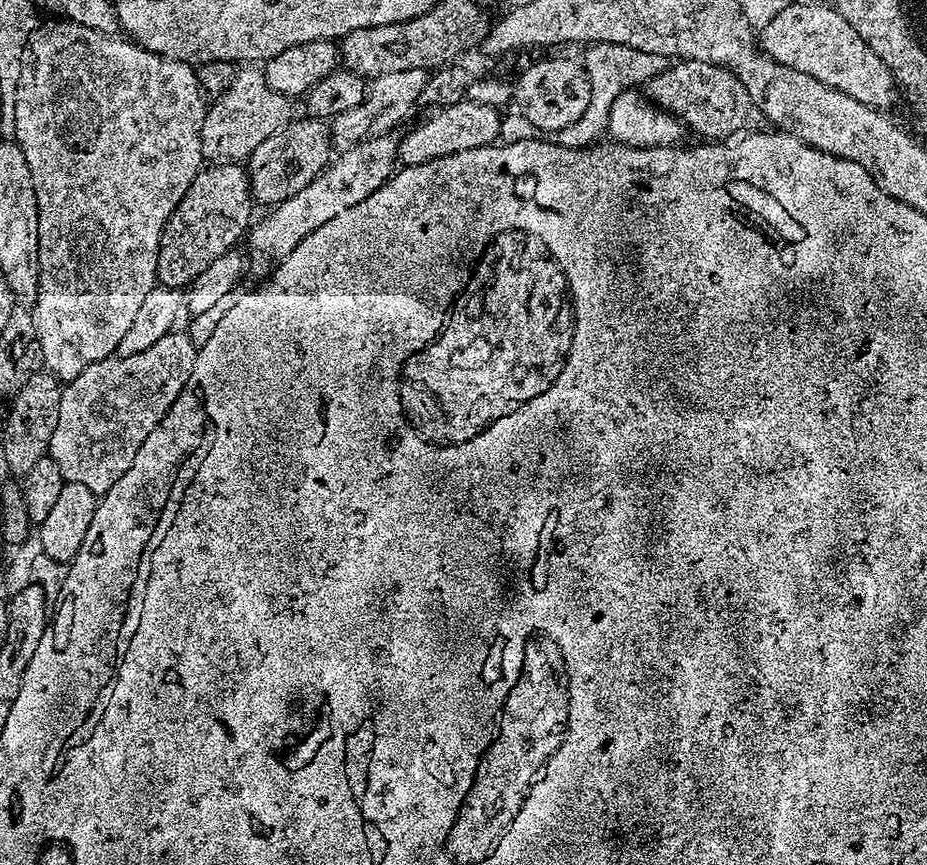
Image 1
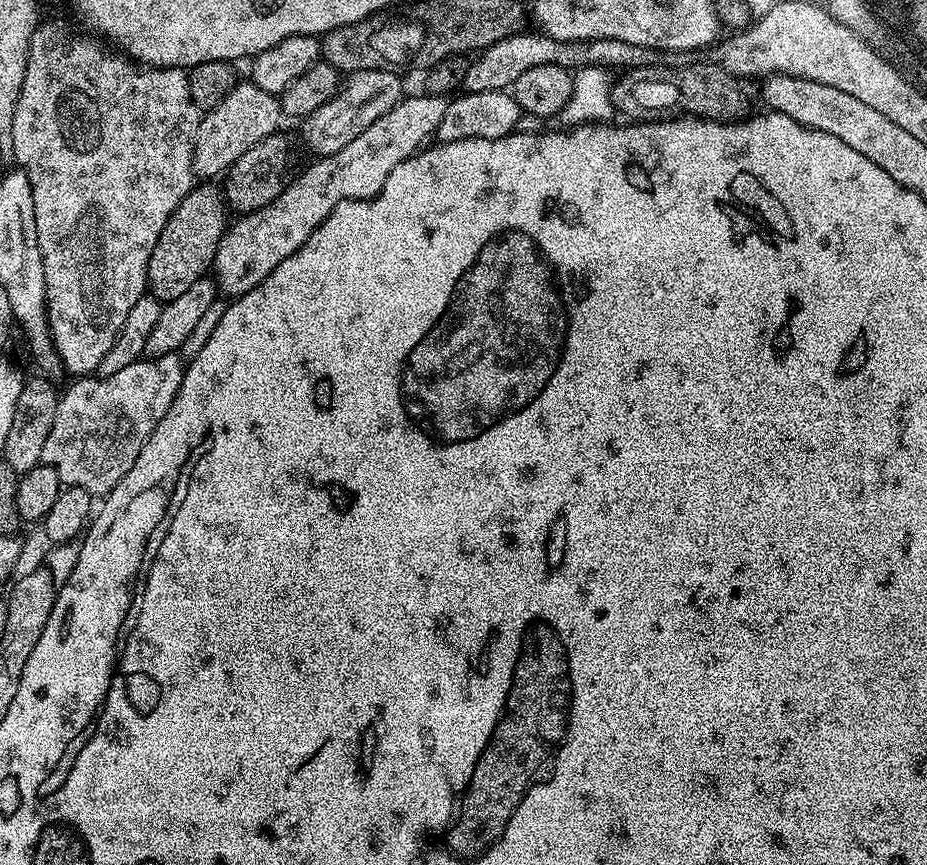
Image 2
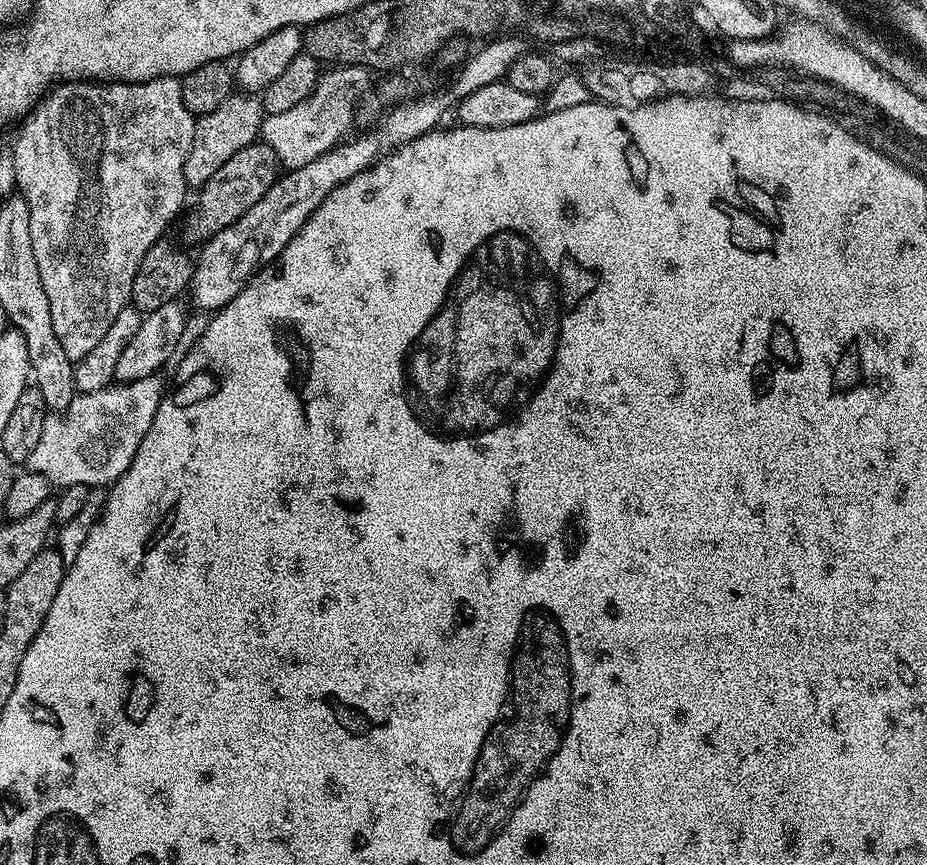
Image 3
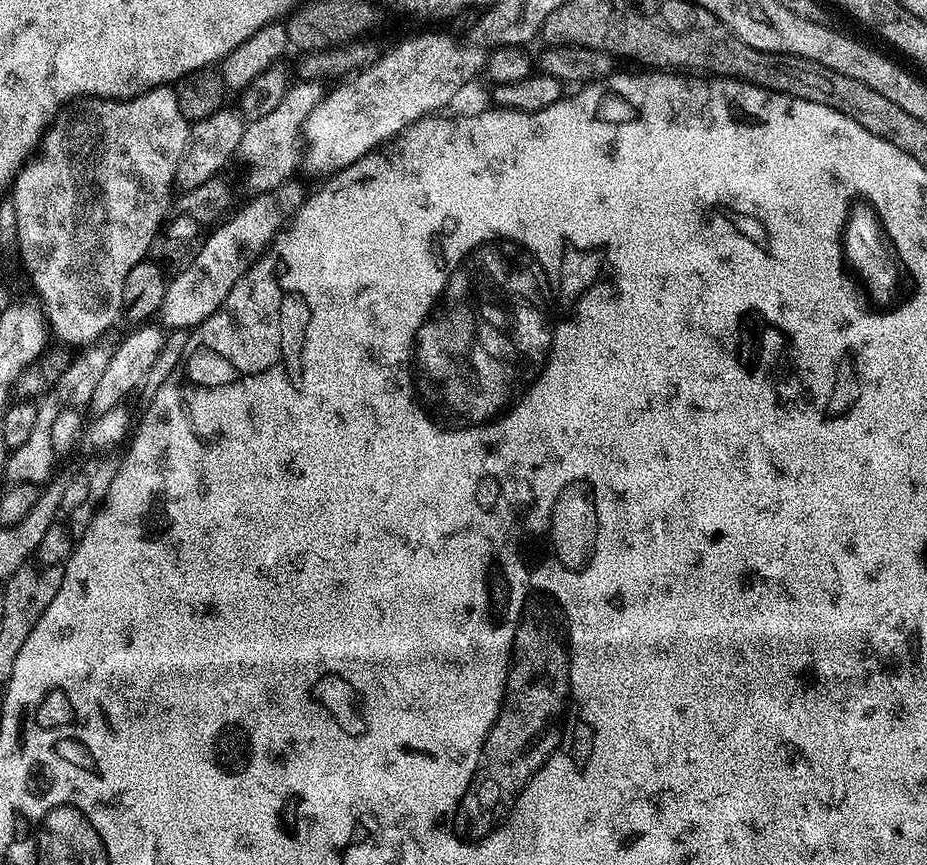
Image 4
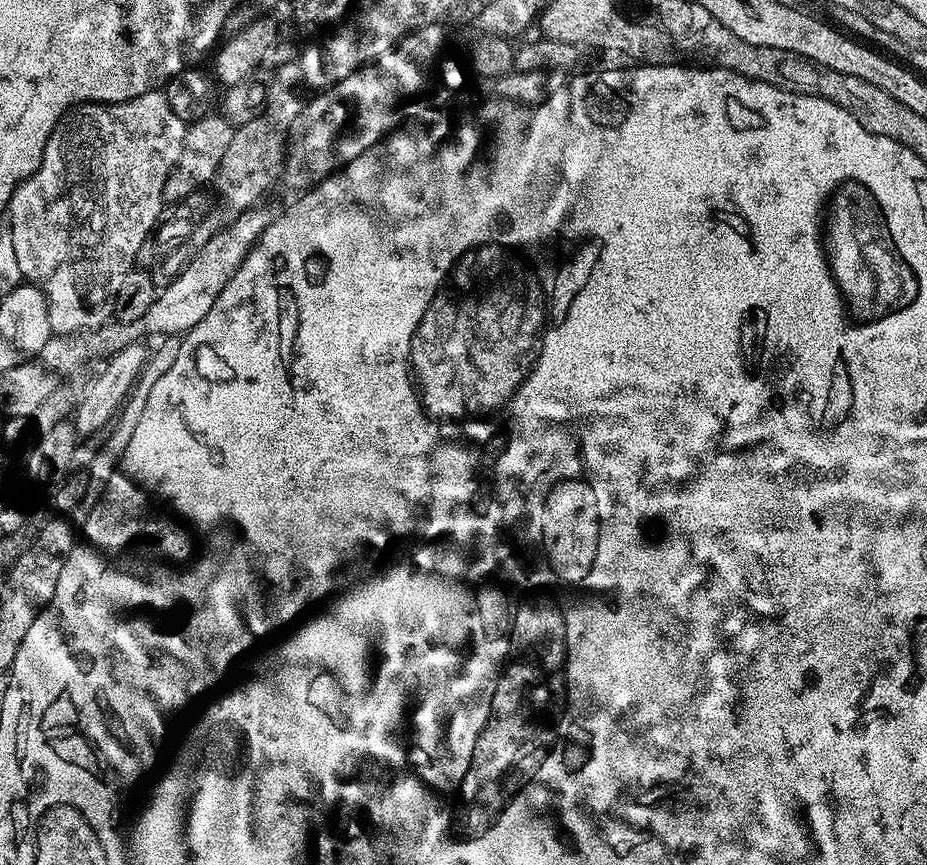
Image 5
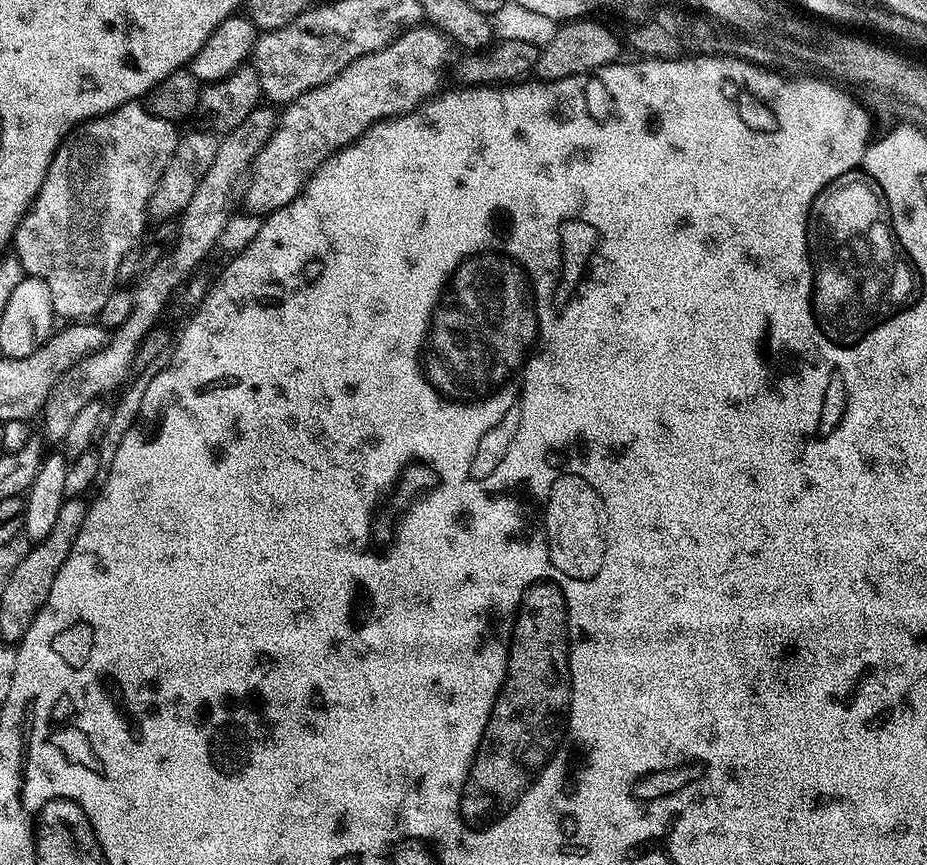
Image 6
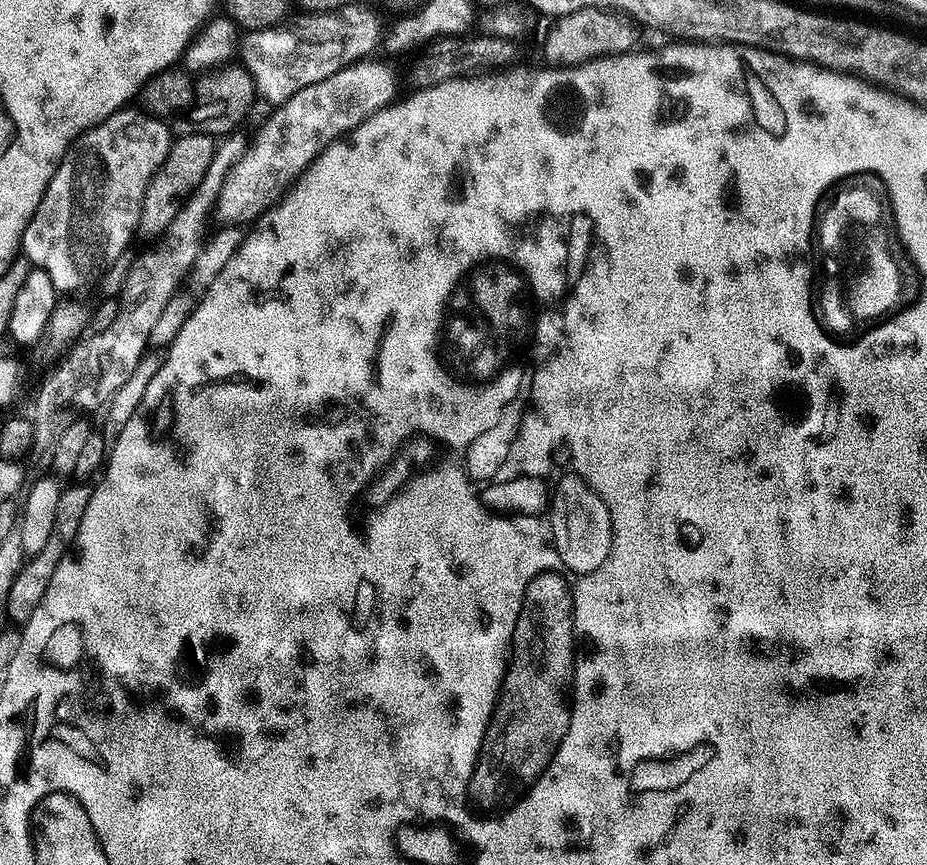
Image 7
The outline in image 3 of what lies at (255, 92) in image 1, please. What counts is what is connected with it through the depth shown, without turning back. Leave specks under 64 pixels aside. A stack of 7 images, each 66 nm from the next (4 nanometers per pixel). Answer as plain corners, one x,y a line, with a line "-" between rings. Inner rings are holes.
234,94
210,114
199,117
194,130
194,142
186,158
184,177
189,186
205,184
238,150
257,143
260,128
264,124
264,105
255,95

